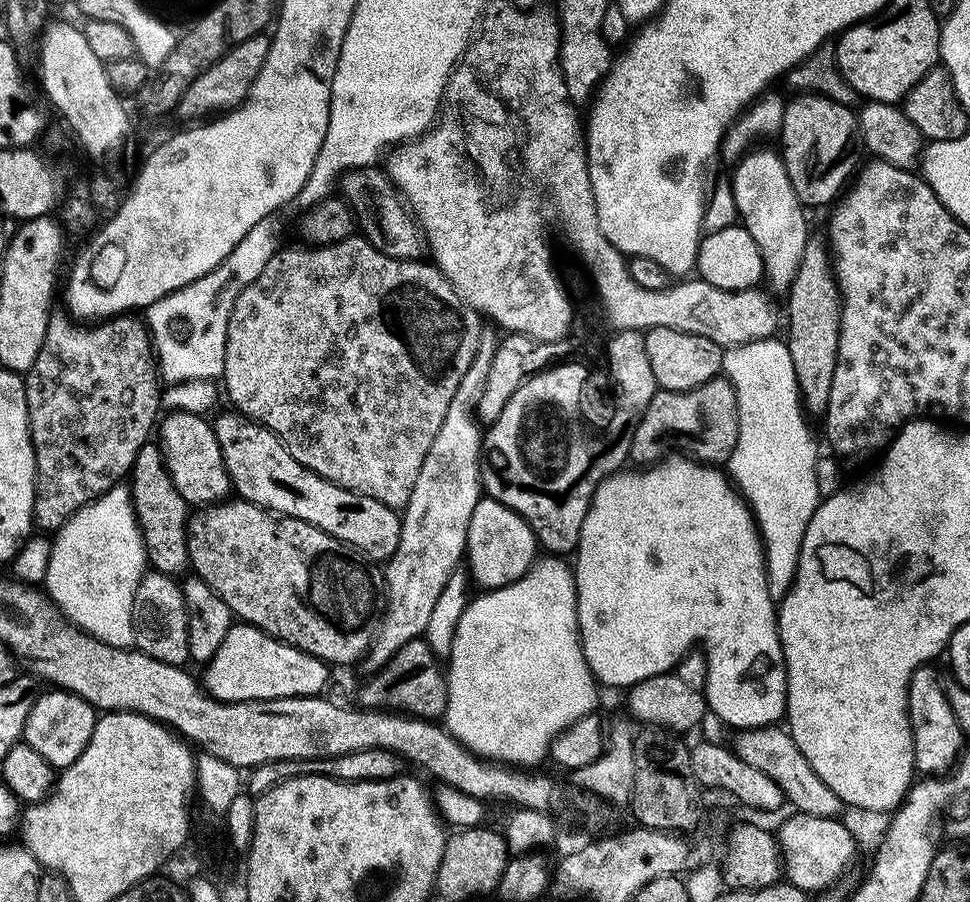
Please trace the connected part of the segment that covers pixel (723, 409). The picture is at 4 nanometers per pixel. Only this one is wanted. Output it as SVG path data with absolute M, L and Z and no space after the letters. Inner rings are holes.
M719 375L694 390L658 390L654 398L650 398L634 430L631 463L636 466L651 466L663 460L673 451L668 440L680 440L675 451L702 464L727 465L738 442L738 402L732 383Z

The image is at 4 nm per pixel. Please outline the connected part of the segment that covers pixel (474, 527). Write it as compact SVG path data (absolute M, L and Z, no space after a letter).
M481 498L470 514L470 530L466 549L466 571L477 589L505 588L525 576L538 559L534 530L517 512L502 506L502 502Z

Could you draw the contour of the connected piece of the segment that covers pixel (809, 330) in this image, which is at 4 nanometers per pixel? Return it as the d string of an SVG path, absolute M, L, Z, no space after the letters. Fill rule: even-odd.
M809 235L800 269L794 282L788 287L786 299L786 343L790 350L790 362L794 362L800 399L809 413L822 414L828 408L840 337L840 287L836 285L832 258L823 235Z

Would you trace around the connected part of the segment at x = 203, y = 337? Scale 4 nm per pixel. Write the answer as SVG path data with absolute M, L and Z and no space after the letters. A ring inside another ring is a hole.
M275 213L262 218L250 230L246 237L242 238L238 246L227 255L227 257L202 278L180 287L179 290L154 302L145 311L144 321L148 326L149 335L152 337L153 351L158 361L158 374L167 385L176 385L188 380L219 379L225 368L226 354L226 329L229 325L230 313L234 308L234 303L238 300L238 295L244 291L246 286L254 282L259 274L262 274L263 267L266 266L270 258L276 251L279 251L280 242L278 234L282 230L282 224Z

